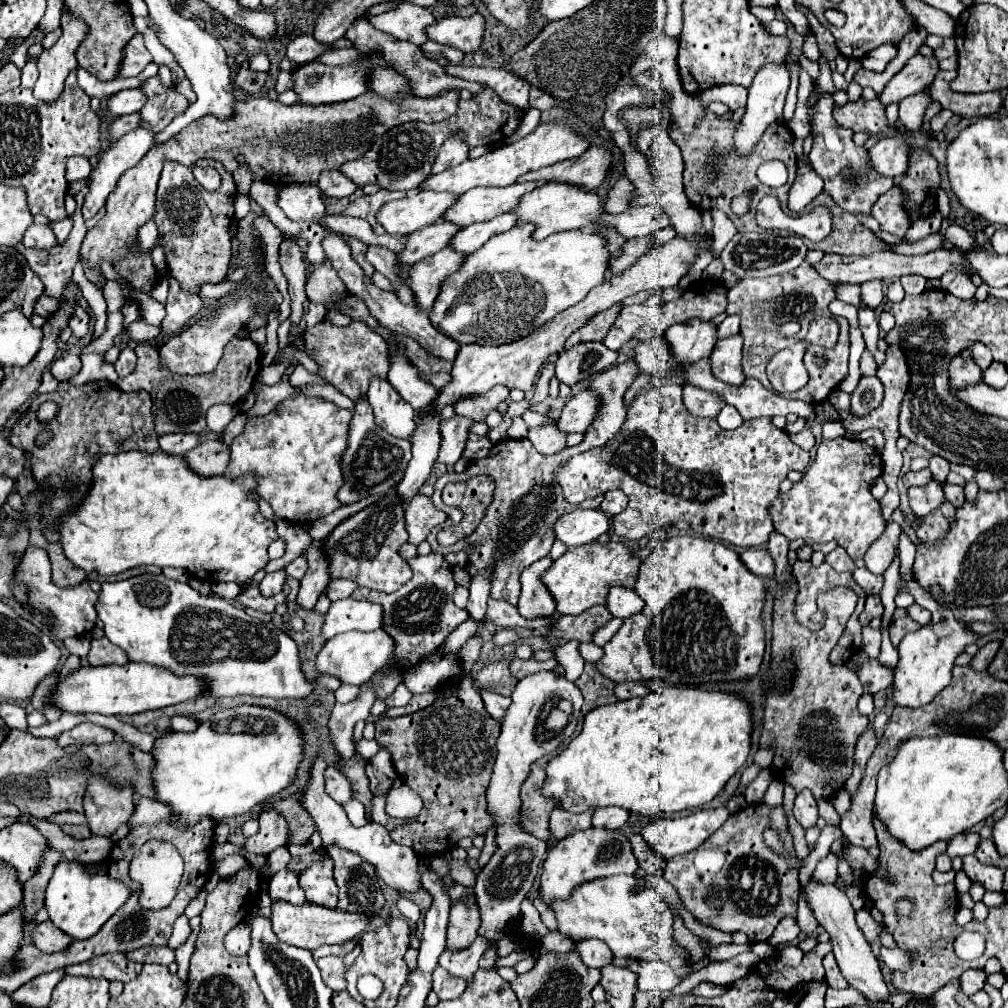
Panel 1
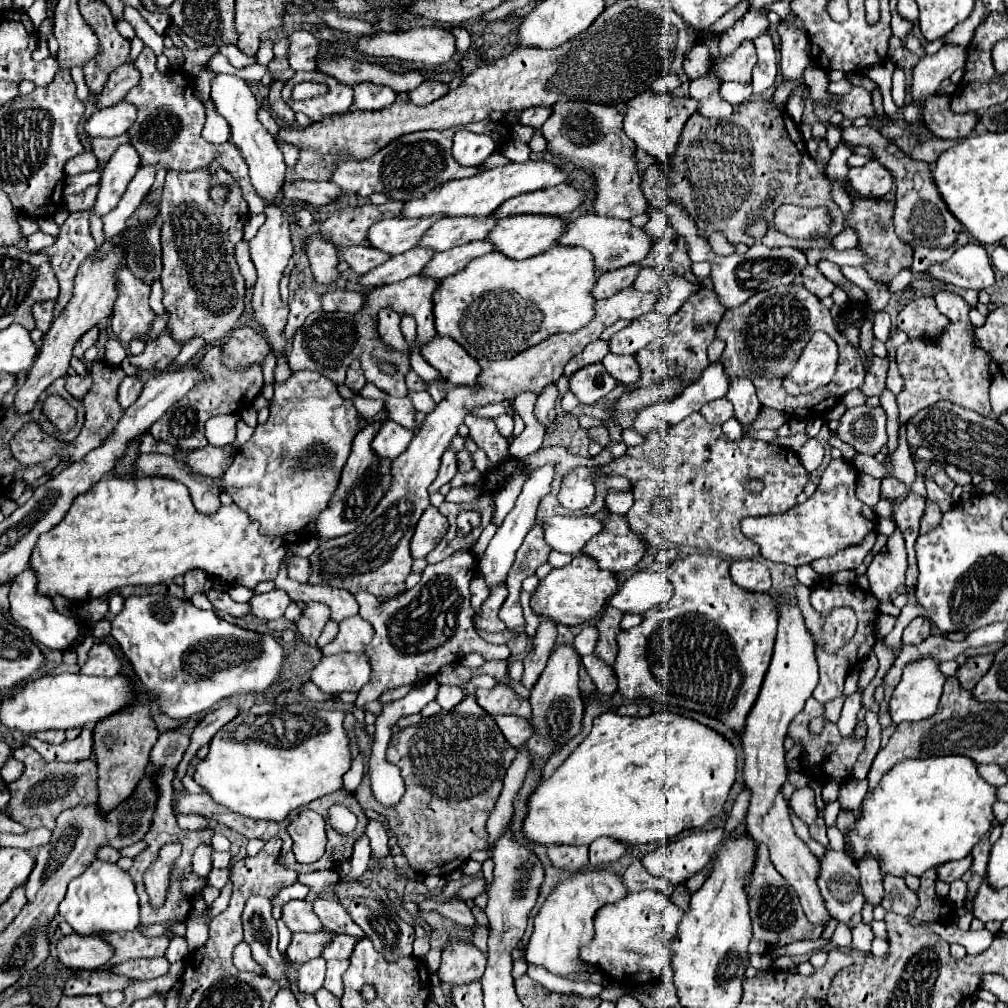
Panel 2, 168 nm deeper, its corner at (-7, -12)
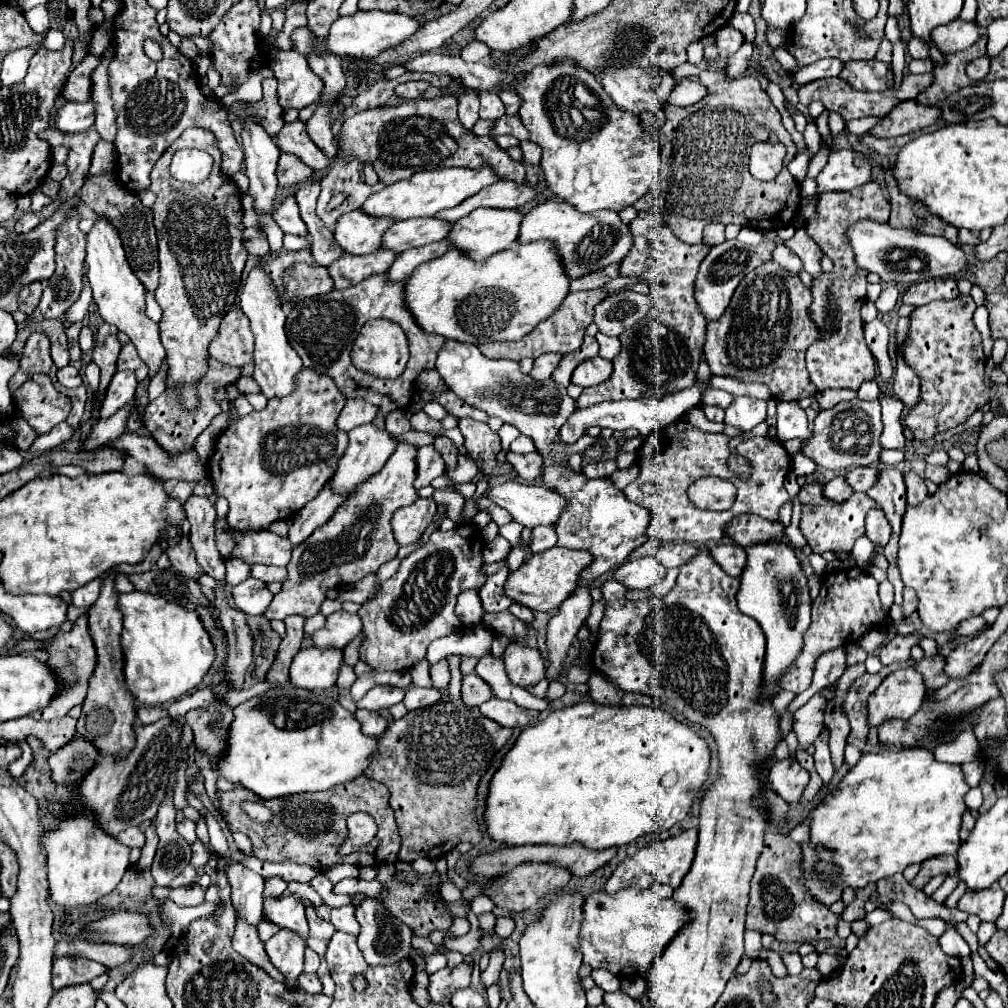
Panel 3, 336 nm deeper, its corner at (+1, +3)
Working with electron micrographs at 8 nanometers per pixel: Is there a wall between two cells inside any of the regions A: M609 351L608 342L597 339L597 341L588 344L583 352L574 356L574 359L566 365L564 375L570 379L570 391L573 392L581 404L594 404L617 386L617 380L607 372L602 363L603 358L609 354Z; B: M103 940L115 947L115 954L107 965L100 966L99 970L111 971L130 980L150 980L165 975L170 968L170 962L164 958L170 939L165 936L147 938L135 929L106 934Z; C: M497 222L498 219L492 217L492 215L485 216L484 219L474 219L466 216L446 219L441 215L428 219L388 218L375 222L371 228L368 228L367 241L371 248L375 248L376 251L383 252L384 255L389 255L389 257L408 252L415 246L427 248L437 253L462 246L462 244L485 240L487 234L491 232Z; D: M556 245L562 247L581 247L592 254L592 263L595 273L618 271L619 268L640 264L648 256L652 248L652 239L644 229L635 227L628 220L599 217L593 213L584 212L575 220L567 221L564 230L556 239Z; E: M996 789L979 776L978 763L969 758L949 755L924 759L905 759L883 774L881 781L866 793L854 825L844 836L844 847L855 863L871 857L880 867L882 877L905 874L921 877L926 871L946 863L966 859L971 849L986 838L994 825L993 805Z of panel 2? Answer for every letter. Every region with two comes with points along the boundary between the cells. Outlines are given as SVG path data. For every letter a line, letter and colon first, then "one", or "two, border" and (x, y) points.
A: two, border (601, 362), (590, 363), (582, 367), (570, 378)
B: two, border (163, 957), (131, 958), (115, 963), (110, 970)
C: two, border (442, 217), (438, 218), (419, 237), (417, 245)
D: one
E: one

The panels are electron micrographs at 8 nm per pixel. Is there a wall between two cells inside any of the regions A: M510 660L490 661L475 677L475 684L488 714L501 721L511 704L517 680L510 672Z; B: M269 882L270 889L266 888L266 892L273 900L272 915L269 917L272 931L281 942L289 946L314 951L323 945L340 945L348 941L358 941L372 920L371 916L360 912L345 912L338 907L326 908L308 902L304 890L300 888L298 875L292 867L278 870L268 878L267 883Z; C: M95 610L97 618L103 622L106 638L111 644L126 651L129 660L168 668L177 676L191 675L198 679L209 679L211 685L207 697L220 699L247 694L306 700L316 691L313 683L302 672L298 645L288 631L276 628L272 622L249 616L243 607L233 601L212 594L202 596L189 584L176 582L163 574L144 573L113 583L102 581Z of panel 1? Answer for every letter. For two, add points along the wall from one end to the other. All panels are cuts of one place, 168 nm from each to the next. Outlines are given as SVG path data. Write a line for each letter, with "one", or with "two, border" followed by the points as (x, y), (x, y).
A: two, border (477, 687), (495, 690), (510, 697)
B: two, border (273, 901), (279, 899), (296, 904), (307, 901)
C: one

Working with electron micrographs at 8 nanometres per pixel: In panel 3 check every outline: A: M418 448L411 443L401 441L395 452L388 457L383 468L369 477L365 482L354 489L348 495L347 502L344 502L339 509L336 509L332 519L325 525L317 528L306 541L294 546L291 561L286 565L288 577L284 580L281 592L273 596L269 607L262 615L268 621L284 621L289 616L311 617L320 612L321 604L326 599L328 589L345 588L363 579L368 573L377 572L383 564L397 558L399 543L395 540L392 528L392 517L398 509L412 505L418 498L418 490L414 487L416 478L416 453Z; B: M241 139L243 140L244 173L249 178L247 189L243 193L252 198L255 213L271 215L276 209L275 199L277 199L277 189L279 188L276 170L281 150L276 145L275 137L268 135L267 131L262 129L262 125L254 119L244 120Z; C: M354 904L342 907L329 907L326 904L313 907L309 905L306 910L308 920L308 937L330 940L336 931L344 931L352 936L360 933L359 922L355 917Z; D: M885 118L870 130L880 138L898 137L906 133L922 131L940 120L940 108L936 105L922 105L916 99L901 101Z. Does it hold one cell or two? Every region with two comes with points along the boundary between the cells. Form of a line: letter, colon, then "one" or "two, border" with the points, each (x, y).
A: one
B: one
C: two, border (315, 908), (315, 912), (323, 919), (326, 919), (336, 930)
D: one

